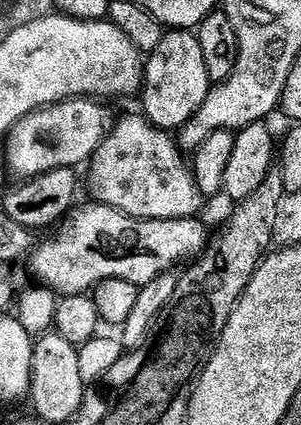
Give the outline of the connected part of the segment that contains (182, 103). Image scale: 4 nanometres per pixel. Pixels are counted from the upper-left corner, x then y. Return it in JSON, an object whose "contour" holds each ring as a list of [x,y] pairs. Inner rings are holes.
{"contour":[[[186,29],[167,30],[160,45],[149,52],[144,63],[140,90],[141,114],[147,123],[157,127],[159,131],[177,132],[198,111],[211,86],[208,71],[204,69],[197,34]]]}

